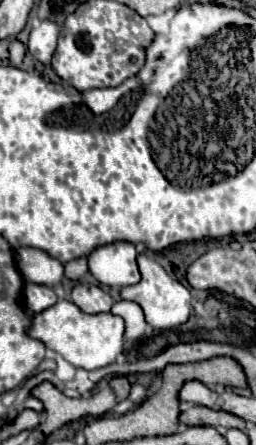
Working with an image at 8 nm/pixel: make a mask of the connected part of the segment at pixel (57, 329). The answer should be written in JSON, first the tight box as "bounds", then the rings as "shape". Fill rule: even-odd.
{"bounds":[27,300,123,370],"shape":[[[57,300],[55,306],[31,316],[27,334],[41,340],[47,348],[63,356],[69,364],[85,370],[97,370],[113,364],[123,350],[123,318],[113,314],[87,314],[79,310],[71,300]]]}

